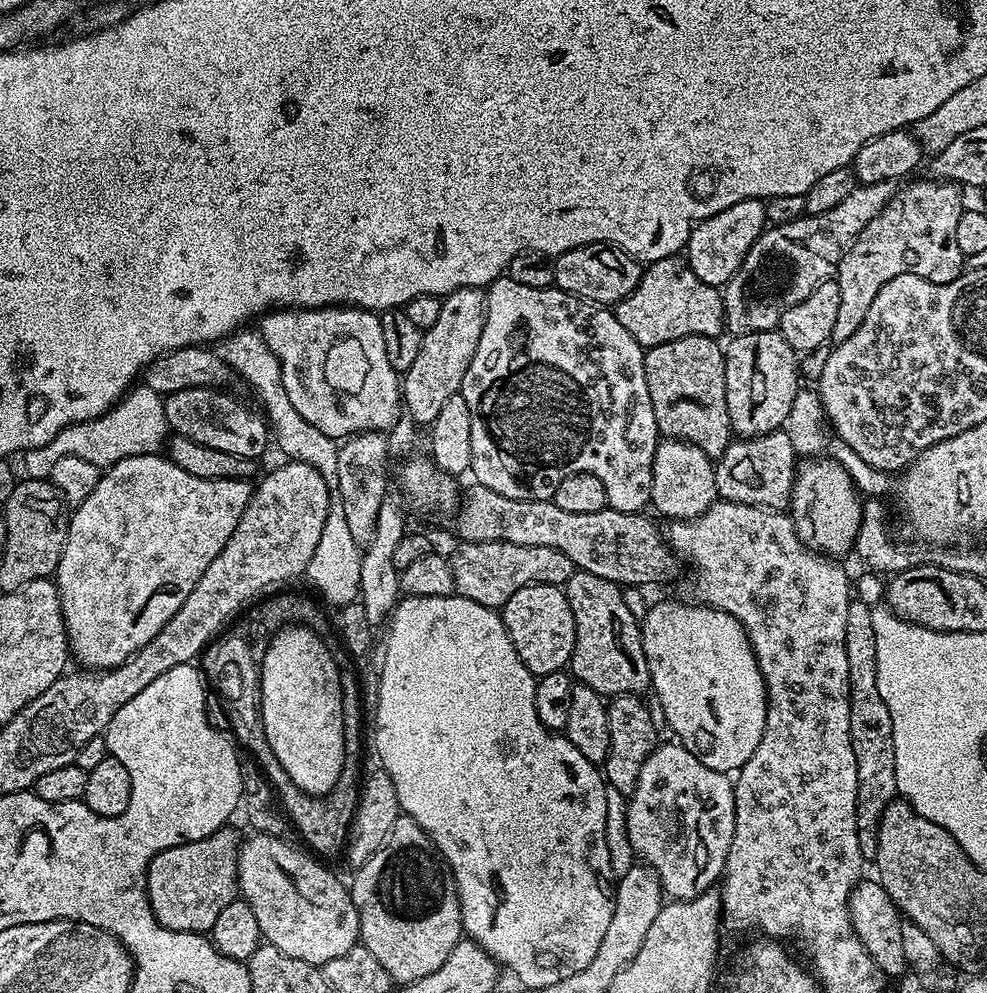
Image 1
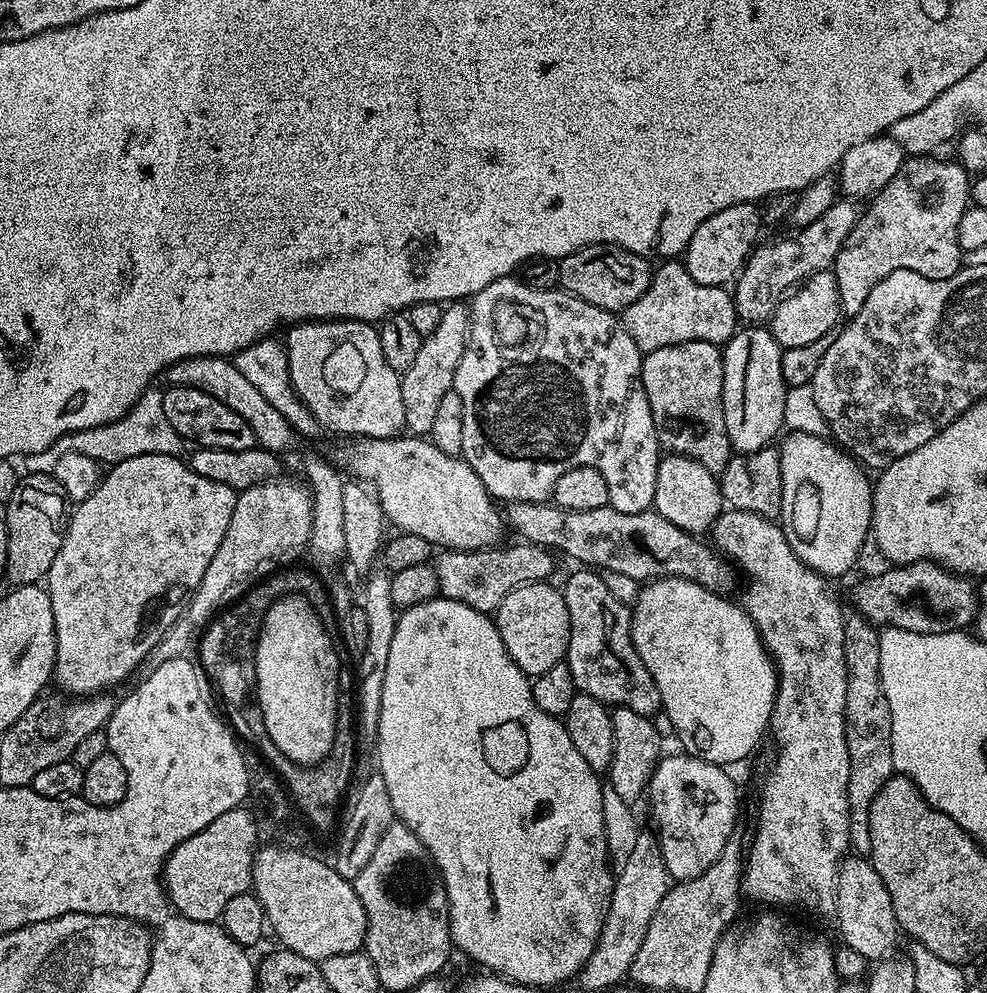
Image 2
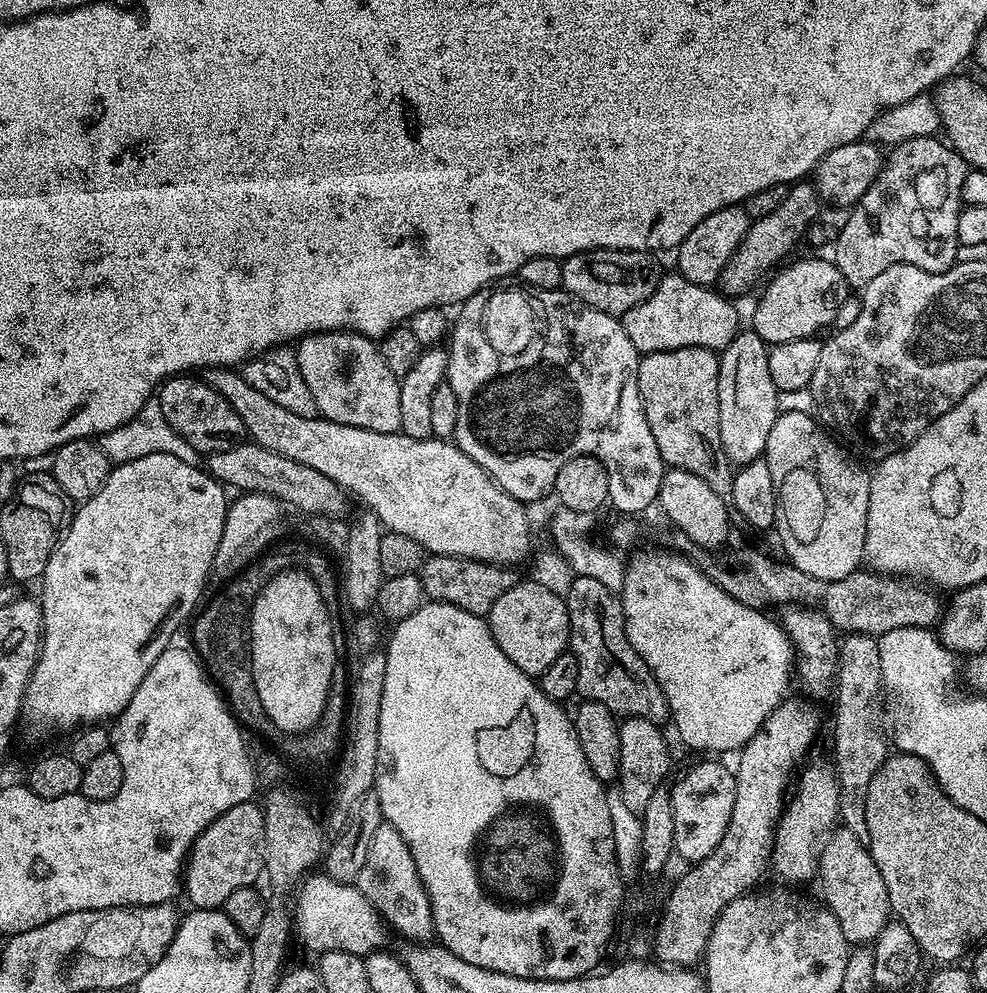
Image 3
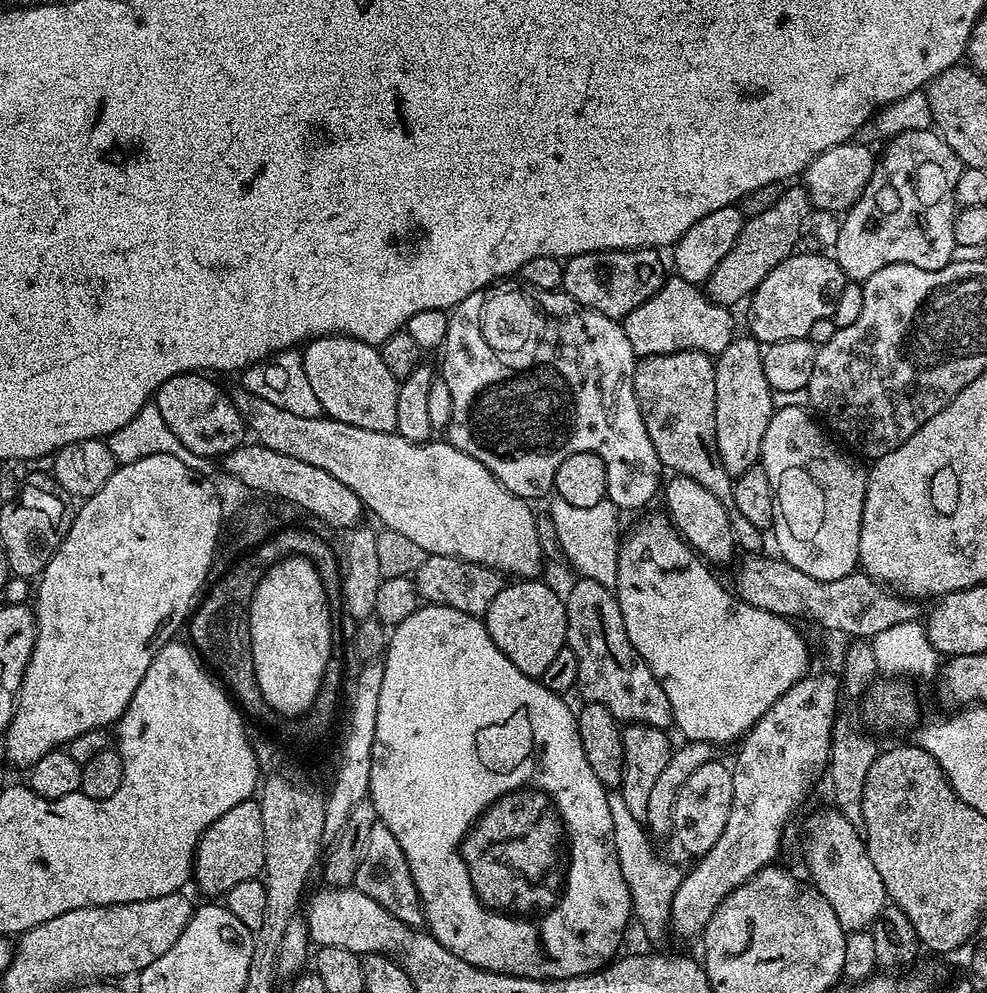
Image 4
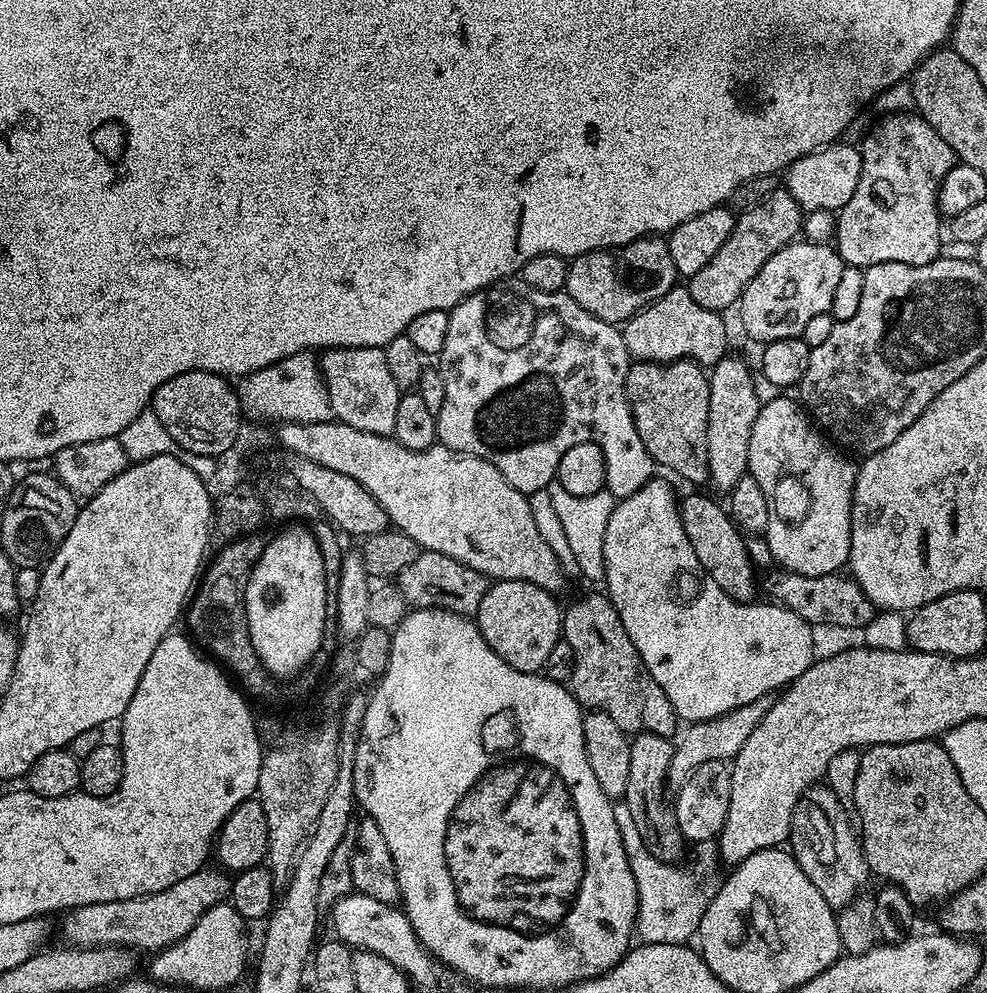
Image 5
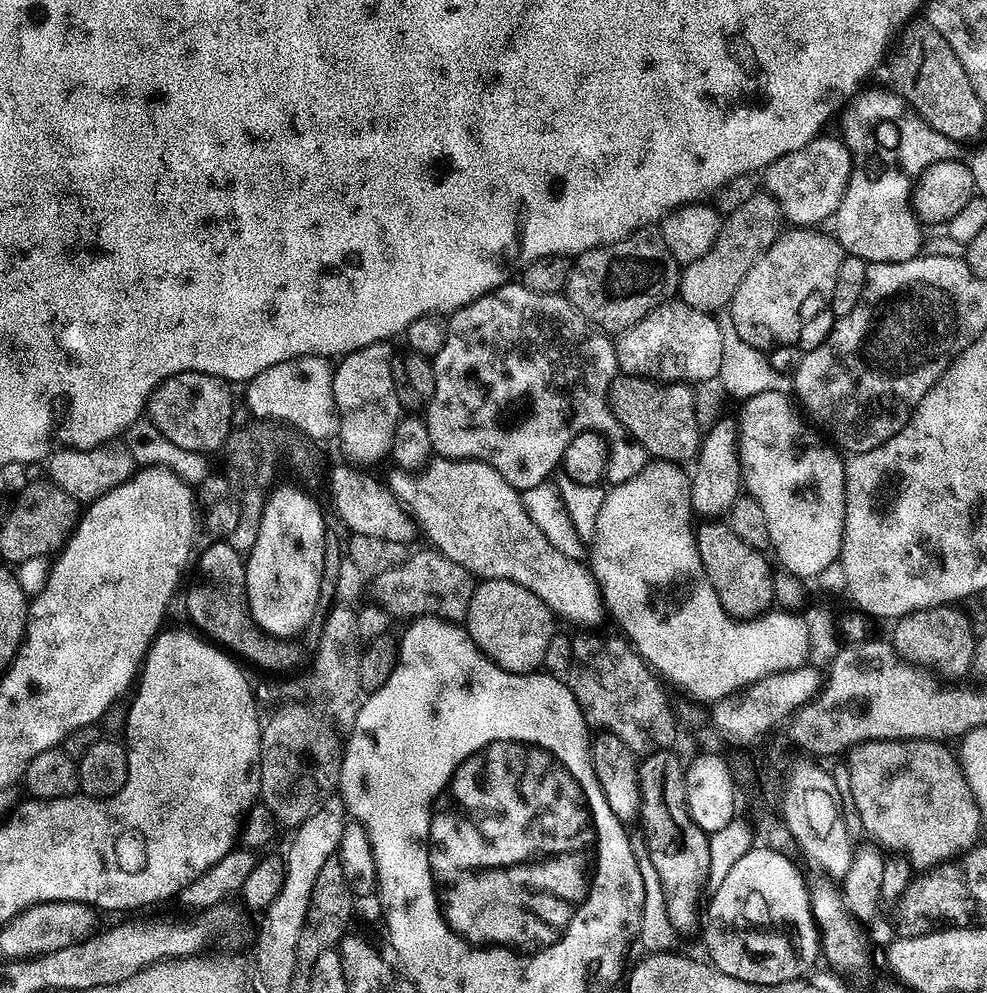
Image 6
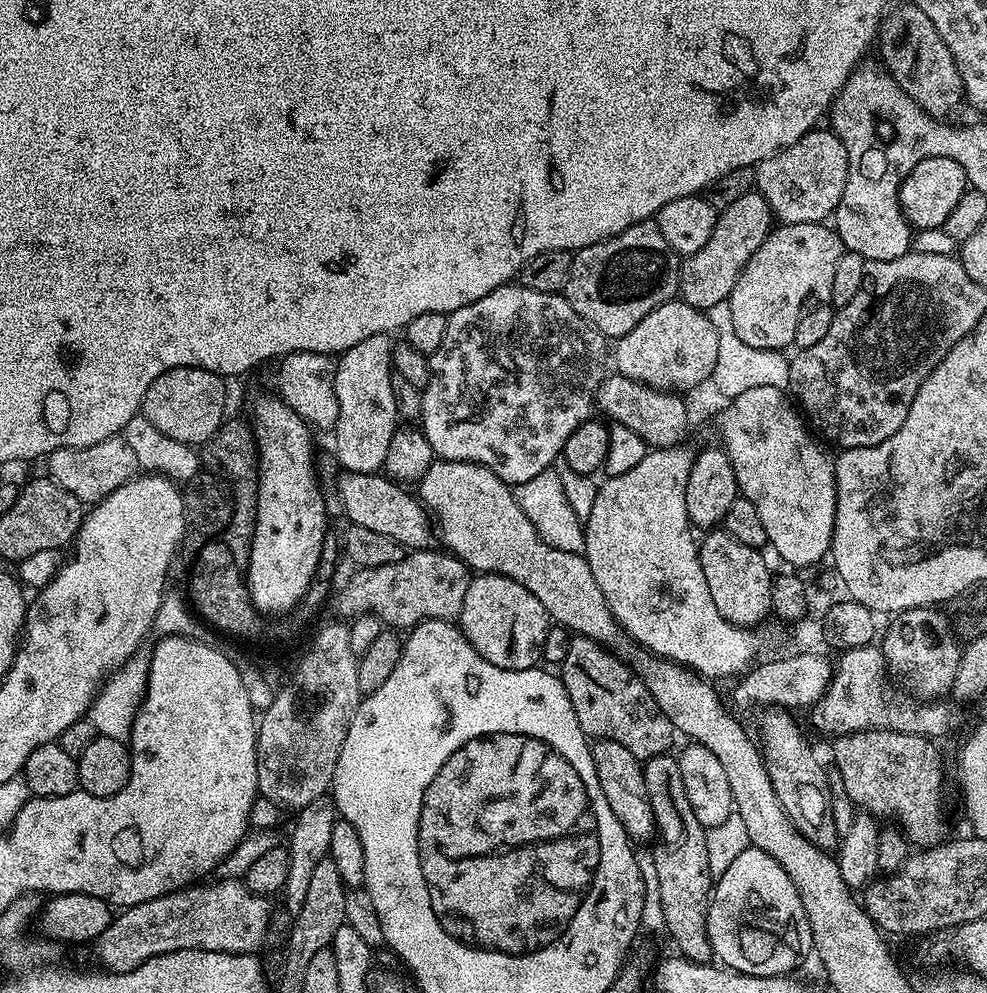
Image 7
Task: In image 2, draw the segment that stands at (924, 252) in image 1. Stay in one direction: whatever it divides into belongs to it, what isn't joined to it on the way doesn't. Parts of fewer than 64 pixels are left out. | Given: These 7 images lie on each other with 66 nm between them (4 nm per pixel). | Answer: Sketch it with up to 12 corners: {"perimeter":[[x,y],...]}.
{"perimeter":[[908,156],[838,250],[851,318],[894,270],[959,272],[970,174]]}

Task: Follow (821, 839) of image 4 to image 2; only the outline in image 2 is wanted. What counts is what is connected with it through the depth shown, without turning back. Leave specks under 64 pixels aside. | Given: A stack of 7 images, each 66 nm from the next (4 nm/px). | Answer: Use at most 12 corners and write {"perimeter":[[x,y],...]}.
{"perimeter":[[871,859],[840,865],[835,916],[864,961],[897,951],[902,931]]}

